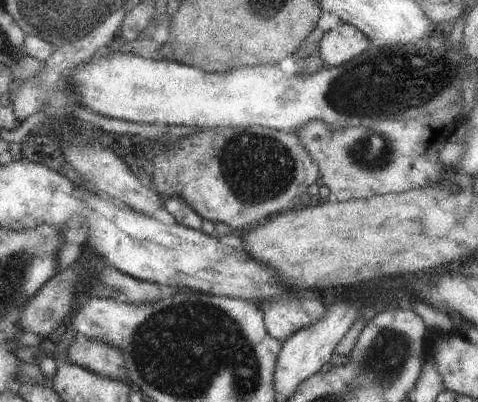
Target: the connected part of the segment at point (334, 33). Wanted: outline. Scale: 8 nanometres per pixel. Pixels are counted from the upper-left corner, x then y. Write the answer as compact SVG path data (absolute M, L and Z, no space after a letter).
M340 22L319 38L317 53L325 66L337 67L351 61L370 45L367 37L358 29Z

